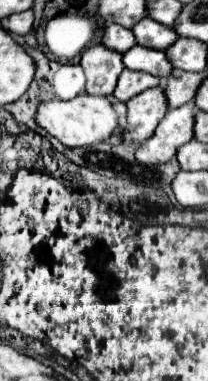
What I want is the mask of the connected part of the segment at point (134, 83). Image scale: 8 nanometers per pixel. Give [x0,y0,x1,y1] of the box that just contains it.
[112,69,160,103]

